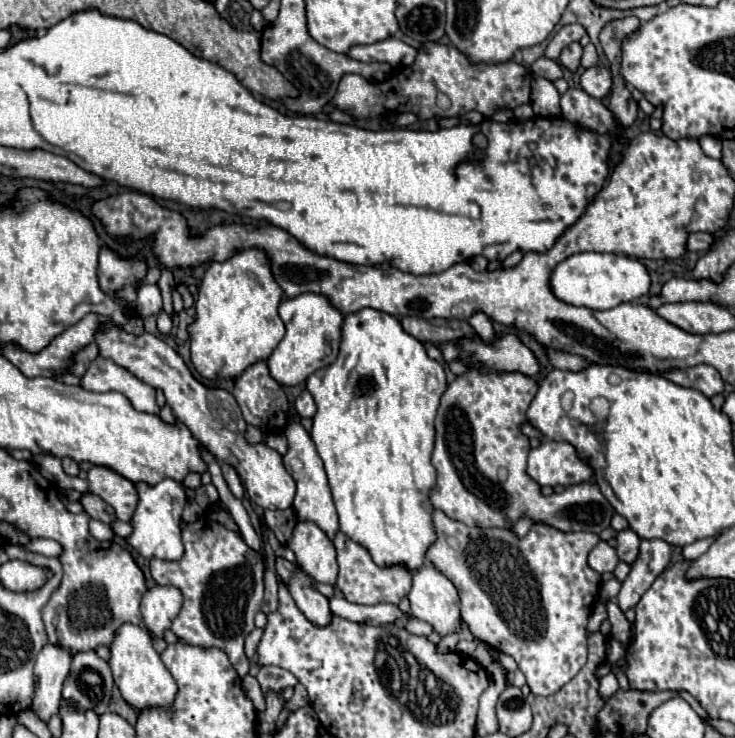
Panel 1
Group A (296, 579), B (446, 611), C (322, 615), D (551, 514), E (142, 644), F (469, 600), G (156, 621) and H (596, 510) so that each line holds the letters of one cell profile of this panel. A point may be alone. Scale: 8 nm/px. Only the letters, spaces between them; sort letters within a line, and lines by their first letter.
A C
B
D H
E
F
G

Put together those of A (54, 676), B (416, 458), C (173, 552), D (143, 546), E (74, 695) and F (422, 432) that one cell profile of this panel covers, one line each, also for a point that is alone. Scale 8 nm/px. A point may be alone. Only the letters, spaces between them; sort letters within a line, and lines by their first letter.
A
B F
C D
E

